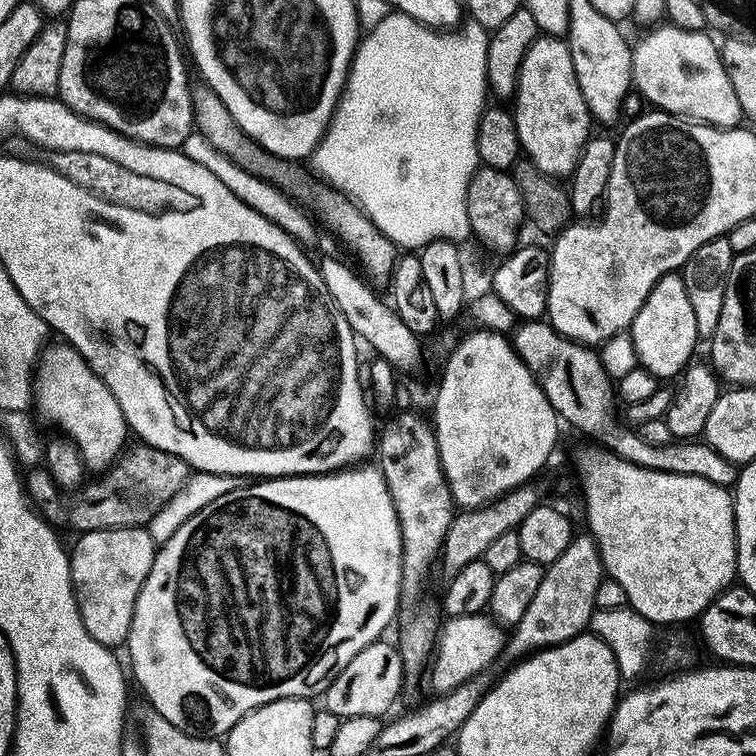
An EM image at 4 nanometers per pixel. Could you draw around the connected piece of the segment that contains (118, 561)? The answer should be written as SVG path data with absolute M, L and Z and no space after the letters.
M111 528L110 530L94 530L83 533L79 537L76 549L71 549L70 563L72 566L72 590L76 593L76 605L80 607L80 617L90 630L90 634L107 648L116 650L127 641L130 626L134 618L134 606L146 578L150 574L150 566L154 562L158 545L143 528Z

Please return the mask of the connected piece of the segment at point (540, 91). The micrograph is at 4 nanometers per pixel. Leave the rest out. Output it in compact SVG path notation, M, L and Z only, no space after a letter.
M541 35L526 50L514 97L517 137L523 155L538 170L555 178L571 177L584 144L590 139L588 127L594 124L579 90L571 52L563 39Z

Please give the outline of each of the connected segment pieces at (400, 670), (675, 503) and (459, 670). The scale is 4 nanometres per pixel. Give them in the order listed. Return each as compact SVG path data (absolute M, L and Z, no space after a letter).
M387 639L375 640L370 646L358 653L357 656L334 678L334 682L322 694L322 701L336 718L346 716L379 716L387 717L396 699L400 696L400 687L404 684L406 673L400 657L399 647L395 643L387 644Z
M600 446L588 448L576 464L580 467L580 484L584 487L584 512L588 515L587 531L596 539L600 557L604 563L604 571L622 590L626 590L627 607L632 608L642 618L646 618L653 626L660 624L680 624L683 620L695 621L714 602L714 598L724 589L733 587L736 575L736 505L731 491L714 482L706 482L706 478L687 476L686 474L670 474L658 470L646 470L642 466L634 466L634 462L626 462L615 452L605 450Z
M491 615L447 617L439 625L436 650L432 653L430 661L433 693L452 692L458 686L462 686L462 682L474 678L479 672L488 672L491 664L499 658L500 652L502 656L505 648L505 629Z

